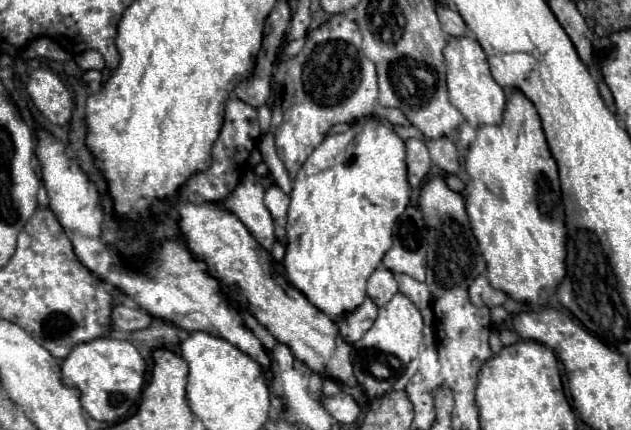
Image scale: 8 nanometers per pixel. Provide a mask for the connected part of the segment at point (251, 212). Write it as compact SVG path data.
M243 180L219 206L233 212L249 228L253 238L257 238L257 242L263 248L271 250L275 242L275 238L271 238L271 234L275 236L275 224L263 202L263 196L265 196L265 188L261 186L261 182Z

